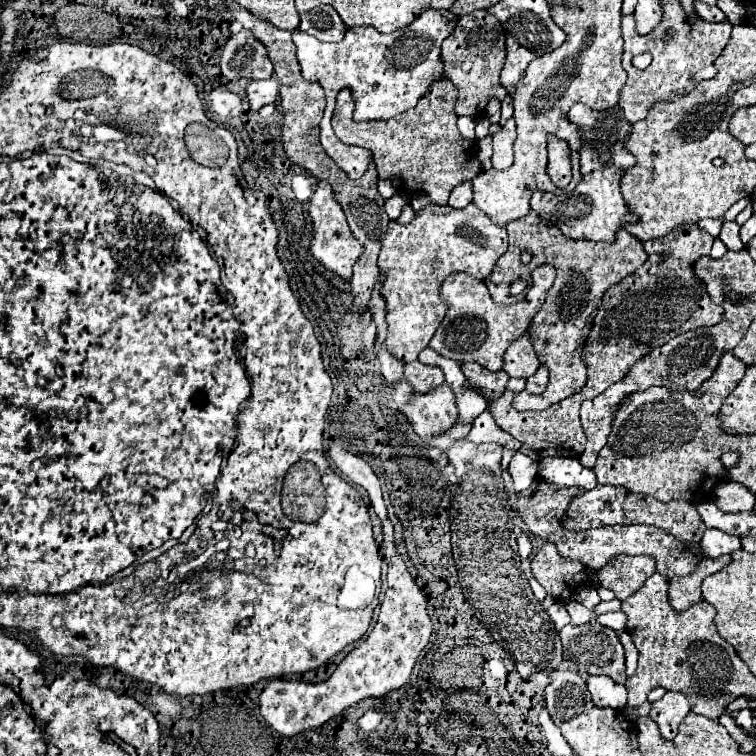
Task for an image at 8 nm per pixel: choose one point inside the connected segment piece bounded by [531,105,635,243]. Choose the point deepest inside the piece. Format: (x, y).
(595, 211)

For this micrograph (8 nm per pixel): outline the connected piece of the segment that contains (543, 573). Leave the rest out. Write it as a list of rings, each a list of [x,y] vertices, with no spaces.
[[[545,543],[537,555],[531,561],[531,571],[535,579],[545,587],[547,597],[543,601],[543,607],[547,609],[551,603],[559,601],[563,591],[575,593],[575,575],[585,571],[585,565],[579,561],[563,559],[553,543]]]

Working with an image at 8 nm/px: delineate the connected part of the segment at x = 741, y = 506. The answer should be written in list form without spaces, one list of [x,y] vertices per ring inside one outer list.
[[[727,481],[715,487],[713,503],[723,511],[723,513],[741,513],[741,511],[751,511],[755,505],[755,495],[741,483]]]

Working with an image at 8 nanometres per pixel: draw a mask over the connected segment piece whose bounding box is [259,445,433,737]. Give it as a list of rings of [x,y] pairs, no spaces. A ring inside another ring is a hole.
[[[331,445],[327,455],[333,459],[335,467],[353,483],[367,489],[371,505],[375,513],[383,521],[383,543],[380,549],[384,557],[389,561],[387,573],[387,591],[381,603],[381,615],[371,629],[369,637],[359,643],[349,655],[339,663],[335,673],[325,683],[308,683],[302,680],[273,681],[269,683],[263,693],[259,695],[259,707],[261,715],[267,723],[273,725],[273,729],[281,735],[293,737],[297,731],[307,731],[323,725],[335,715],[341,715],[347,707],[359,703],[365,697],[385,697],[387,693],[401,689],[409,683],[411,671],[417,663],[417,657],[421,655],[423,647],[429,643],[433,633],[433,623],[427,615],[427,597],[421,591],[421,587],[411,577],[407,565],[397,553],[394,541],[394,525],[387,517],[387,507],[381,495],[381,483],[375,471],[369,467],[367,461],[363,461],[359,455],[353,455],[339,445]]]

